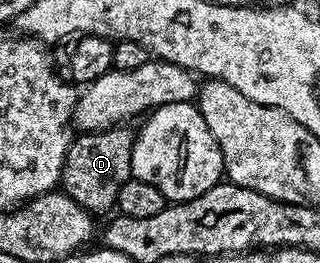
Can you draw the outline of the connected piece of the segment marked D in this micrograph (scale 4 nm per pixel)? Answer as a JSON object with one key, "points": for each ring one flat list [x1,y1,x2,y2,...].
{"points":[[116,126,100,132,83,132,74,137,65,158,61,188,86,212,110,213,115,208,117,194,121,194,121,186,125,186,125,182,132,179,131,159,136,133,129,129,127,126]]}

